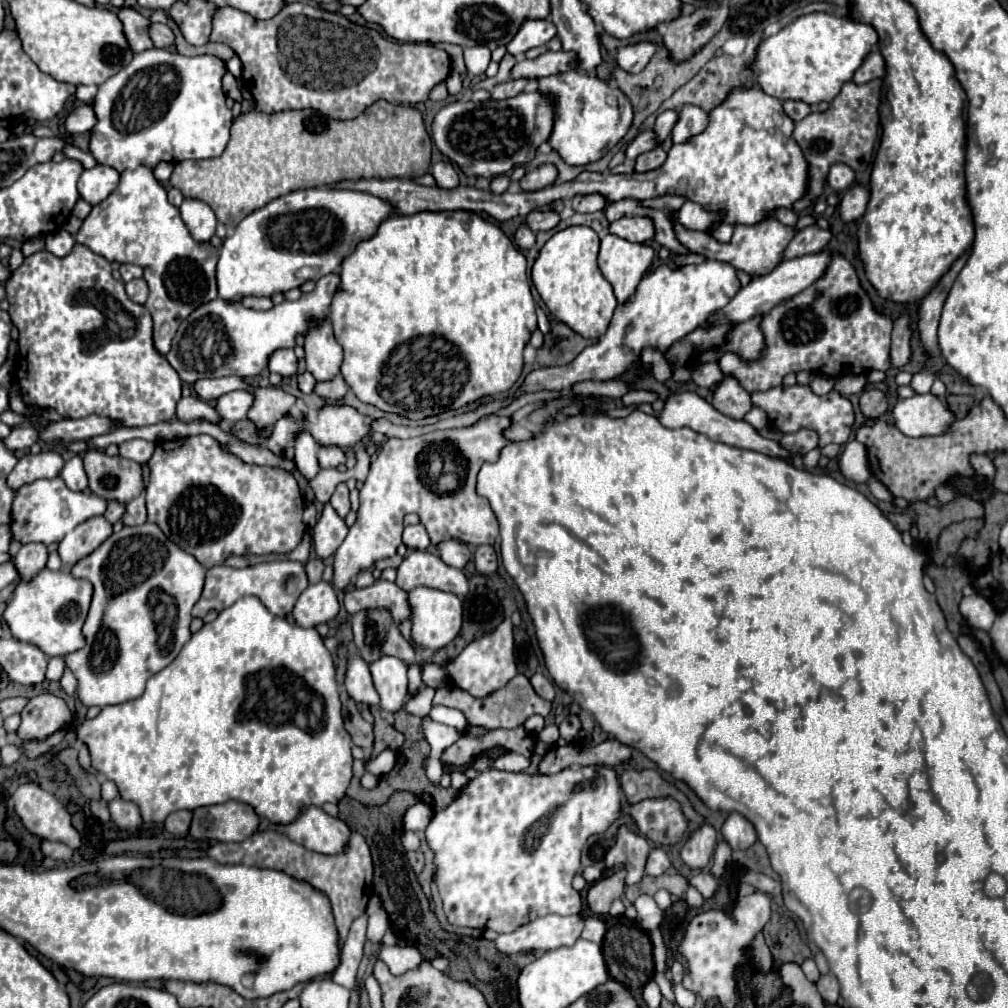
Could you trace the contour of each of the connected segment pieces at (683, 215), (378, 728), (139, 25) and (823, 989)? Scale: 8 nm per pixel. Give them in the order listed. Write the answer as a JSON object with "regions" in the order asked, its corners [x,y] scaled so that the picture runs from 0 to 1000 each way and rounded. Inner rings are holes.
{"regions":[[[[681,199],[675,207],[673,207],[673,215],[669,215],[669,219],[673,219],[675,223],[679,223],[681,227],[688,227],[688,229],[704,229],[704,223],[710,225],[714,221],[714,213],[696,207],[694,203]]],[[[373,711],[371,715],[371,743],[369,743],[369,751],[375,751],[381,743],[389,743],[389,745],[397,745],[401,739],[403,731],[393,725],[381,711]]],[[[121,7],[117,11],[117,19],[123,25],[123,35],[127,39],[127,45],[133,53],[151,49],[151,41],[147,37],[147,25],[149,21],[145,17],[141,17],[137,11],[133,11],[131,7]]],[[[825,965],[815,967],[810,977],[812,977],[812,983],[813,983],[813,987],[815,987],[815,991],[819,995],[829,995],[831,993],[833,979],[831,979],[831,973],[829,973],[829,969]]]]}

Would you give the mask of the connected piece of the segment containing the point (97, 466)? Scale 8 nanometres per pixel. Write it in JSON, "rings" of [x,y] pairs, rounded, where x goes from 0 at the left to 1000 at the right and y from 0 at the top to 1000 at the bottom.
{"rings":[[[87,447],[83,451],[83,465],[87,469],[89,487],[105,497],[115,495],[125,501],[143,487],[141,463],[119,451],[109,453],[103,447]]]}

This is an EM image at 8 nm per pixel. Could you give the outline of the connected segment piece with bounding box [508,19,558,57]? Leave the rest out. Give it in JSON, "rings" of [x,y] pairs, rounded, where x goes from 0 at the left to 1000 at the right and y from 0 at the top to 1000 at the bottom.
{"rings":[[[522,19],[510,39],[504,43],[504,53],[516,57],[528,47],[542,45],[548,37],[552,37],[552,33],[552,25],[548,25],[546,19]]]}

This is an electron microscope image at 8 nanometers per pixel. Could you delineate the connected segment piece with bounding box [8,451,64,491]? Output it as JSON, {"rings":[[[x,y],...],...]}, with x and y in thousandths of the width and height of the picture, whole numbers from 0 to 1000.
{"rings":[[[42,447],[38,451],[24,451],[18,455],[16,463],[8,471],[8,483],[20,485],[22,481],[40,475],[40,473],[56,473],[63,461],[63,455],[56,447]]]}

